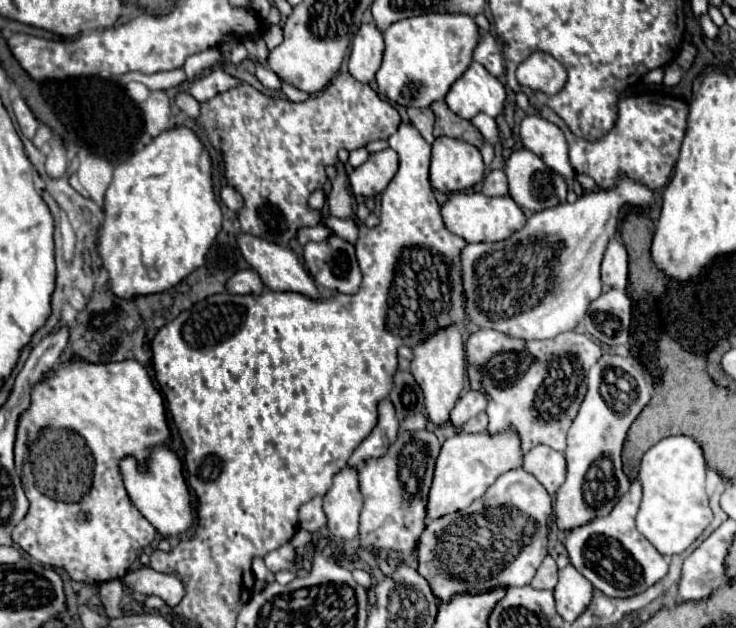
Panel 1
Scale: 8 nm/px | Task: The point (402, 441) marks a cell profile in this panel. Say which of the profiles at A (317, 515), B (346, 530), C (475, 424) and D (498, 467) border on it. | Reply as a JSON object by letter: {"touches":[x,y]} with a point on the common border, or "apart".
{"A":"apart","B":{"touches":[362,503]},"C":"apart","D":{"touches":[430,483]}}

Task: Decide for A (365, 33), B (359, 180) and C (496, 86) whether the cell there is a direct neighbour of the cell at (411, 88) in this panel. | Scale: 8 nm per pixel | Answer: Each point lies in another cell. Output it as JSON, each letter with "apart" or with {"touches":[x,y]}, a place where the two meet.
{"A":{"touches":[381,58]},"B":"apart","C":{"touches":[456,80]}}

